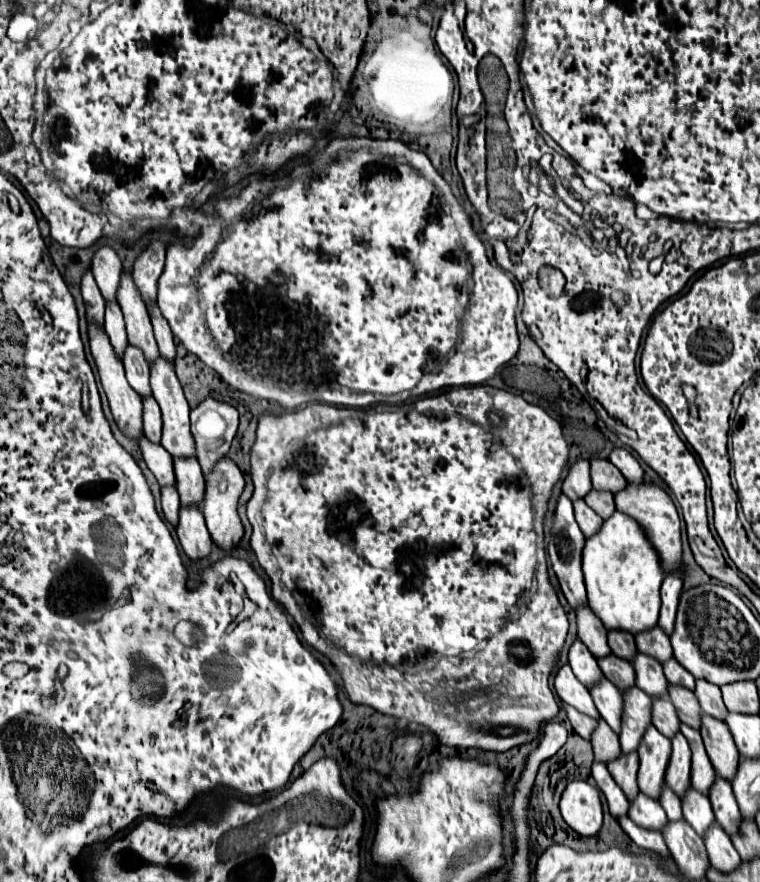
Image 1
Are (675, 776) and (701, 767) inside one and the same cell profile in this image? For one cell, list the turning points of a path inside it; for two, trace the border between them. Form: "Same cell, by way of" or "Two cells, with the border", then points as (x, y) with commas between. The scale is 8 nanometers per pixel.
Two cells, with the border (679, 732), (682, 732), (684, 734), (684, 737), (686, 737), (686, 739), (688, 740), (691, 749), (691, 786)

